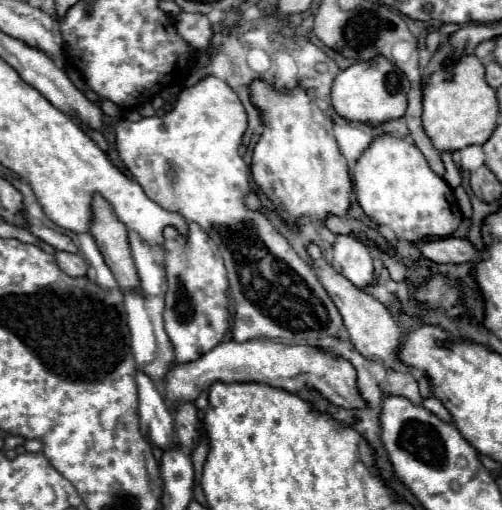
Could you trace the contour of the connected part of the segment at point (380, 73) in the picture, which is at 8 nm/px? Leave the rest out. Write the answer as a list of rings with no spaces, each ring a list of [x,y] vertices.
[[[377,56],[369,62],[357,62],[337,74],[331,90],[331,104],[335,112],[347,120],[379,124],[405,114],[409,88],[411,84],[407,76],[393,62]]]

